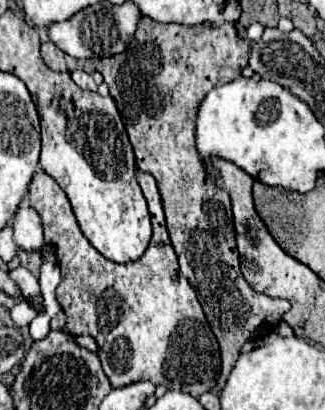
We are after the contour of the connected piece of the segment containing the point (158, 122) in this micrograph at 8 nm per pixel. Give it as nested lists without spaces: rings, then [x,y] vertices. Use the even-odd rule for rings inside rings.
[[[143,16],[135,40],[125,52],[109,58],[91,58],[83,64],[85,72],[97,70],[103,74],[125,122],[139,170],[153,174],[157,180],[181,274],[195,288],[219,342],[221,376],[211,390],[213,394],[223,390],[241,346],[269,334],[271,324],[275,328],[291,308],[287,300],[259,294],[245,282],[239,268],[229,194],[209,178],[195,144],[195,118],[201,100],[217,82],[225,84],[237,78],[241,62],[247,66],[249,52],[251,46],[239,38],[231,22],[217,28],[207,24],[181,26],[161,24]]]

